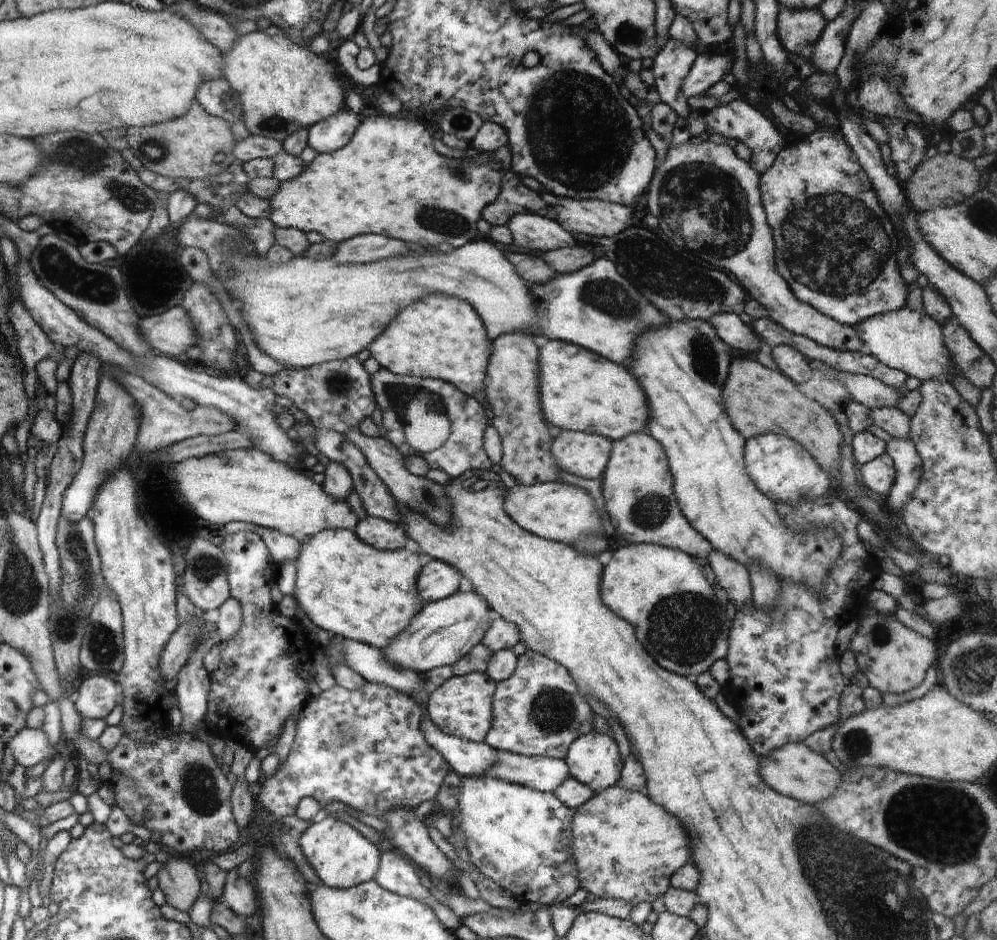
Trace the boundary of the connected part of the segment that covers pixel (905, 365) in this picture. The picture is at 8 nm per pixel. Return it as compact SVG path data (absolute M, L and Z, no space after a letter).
M906 307L896 312L872 316L857 324L855 329L864 344L862 352L875 356L890 368L902 370L922 383L944 380L959 385L961 379L943 341L942 327L926 312Z

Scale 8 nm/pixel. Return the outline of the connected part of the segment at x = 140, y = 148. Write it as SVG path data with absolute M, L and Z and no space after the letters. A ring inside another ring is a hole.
M197 99L190 104L190 110L182 118L168 120L161 126L151 124L127 128L126 138L128 148L140 160L142 167L168 178L203 180L228 169L235 161L232 152L236 141L230 124L224 119L208 114Z

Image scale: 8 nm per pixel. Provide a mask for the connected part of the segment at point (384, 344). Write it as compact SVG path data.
M430 294L426 300L402 308L386 330L367 348L381 368L396 375L430 377L450 382L476 400L486 400L486 370L492 358L493 342L482 319L464 300L445 294Z

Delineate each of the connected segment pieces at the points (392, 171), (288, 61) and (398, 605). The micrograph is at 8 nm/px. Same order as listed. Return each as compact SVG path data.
M401 115L370 116L361 122L352 140L332 152L319 154L307 164L306 170L288 182L280 183L280 190L267 200L270 202L269 219L278 227L292 227L302 232L318 232L330 242L344 242L349 238L374 232L400 238L426 249L446 242L458 248L479 235L476 224L482 210L490 206L500 192L500 164L476 166L472 154L466 160L440 156L432 146L432 136L418 120Z
M264 30L238 35L238 40L232 44L232 48L222 53L222 77L228 81L230 88L242 102L243 121L250 135L260 135L283 143L300 128L309 129L317 122L336 116L347 108L346 97L338 84L338 75L324 58L327 56L316 56L312 50L294 44L284 36L268 36Z
M348 529L322 530L301 544L295 561L294 597L316 626L382 650L424 605L416 584L424 560L405 548L378 550Z

